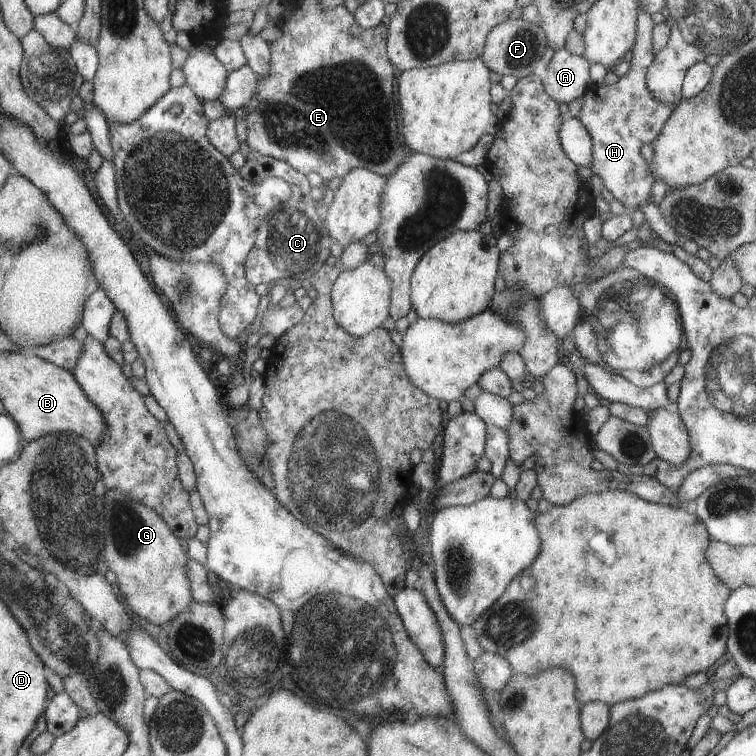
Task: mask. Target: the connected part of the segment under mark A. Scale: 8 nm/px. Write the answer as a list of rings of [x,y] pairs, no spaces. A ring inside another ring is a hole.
[[[563,47],[552,54],[547,66],[542,68],[540,76],[546,93],[556,103],[567,104],[579,98],[581,94],[586,93],[589,84],[593,84],[589,80],[587,61],[581,55],[569,54]]]

